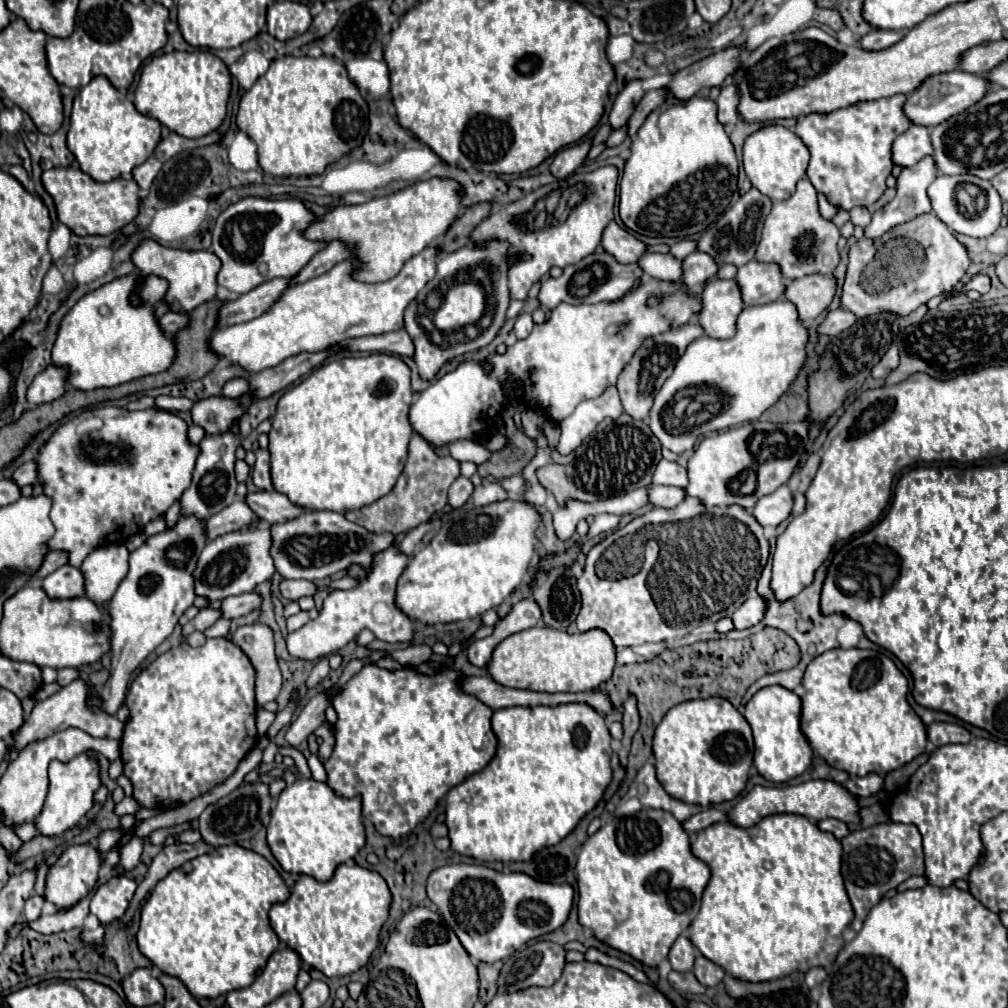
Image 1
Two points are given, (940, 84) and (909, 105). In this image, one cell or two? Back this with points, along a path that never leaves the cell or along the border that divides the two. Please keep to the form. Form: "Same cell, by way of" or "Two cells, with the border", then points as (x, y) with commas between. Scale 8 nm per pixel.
Same cell, by way of (923, 92)

